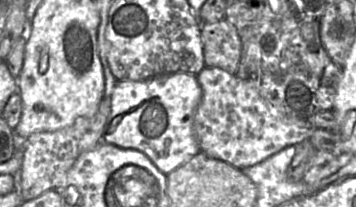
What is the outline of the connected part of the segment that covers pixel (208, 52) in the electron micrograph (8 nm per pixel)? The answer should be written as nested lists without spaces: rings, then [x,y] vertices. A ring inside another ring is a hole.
[[[226,19],[215,23],[203,23],[201,41],[205,66],[218,67],[236,75],[242,43],[233,24]]]

